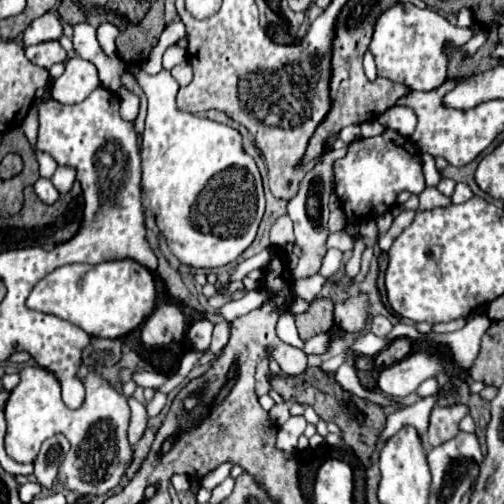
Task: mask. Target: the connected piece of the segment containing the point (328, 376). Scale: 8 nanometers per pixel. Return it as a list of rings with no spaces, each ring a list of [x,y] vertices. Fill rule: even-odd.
[[[307,368],[299,376],[285,376],[285,378],[277,378],[277,376],[269,374],[269,382],[271,382],[271,388],[277,390],[283,396],[283,400],[297,402],[297,404],[303,404],[303,406],[313,406],[313,410],[319,414],[321,420],[335,422],[341,428],[343,442],[361,458],[361,462],[365,466],[371,466],[371,456],[375,452],[377,438],[379,438],[381,430],[385,428],[387,416],[385,416],[383,406],[355,398],[353,394],[345,392],[335,382],[335,374],[323,372],[321,368]]]

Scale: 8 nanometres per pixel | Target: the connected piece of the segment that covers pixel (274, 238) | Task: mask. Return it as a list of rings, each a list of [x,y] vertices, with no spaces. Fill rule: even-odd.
[[[281,216],[277,218],[277,222],[271,228],[271,244],[273,246],[283,246],[287,242],[293,242],[295,234],[293,234],[293,224],[289,216]]]

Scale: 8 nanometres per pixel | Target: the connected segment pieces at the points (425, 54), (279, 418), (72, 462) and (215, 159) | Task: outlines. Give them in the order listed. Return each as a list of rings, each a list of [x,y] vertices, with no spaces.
[[[395,4],[379,16],[369,50],[375,58],[379,76],[405,84],[411,90],[429,92],[447,80],[447,66],[451,60],[447,48],[461,48],[471,36],[471,28],[457,28],[431,8],[421,10],[413,4]]]
[[[286,402],[276,404],[270,411],[269,417],[273,424],[283,425],[290,417],[289,405]]]
[[[25,366],[19,372],[19,378],[19,384],[11,390],[5,406],[7,454],[15,462],[33,464],[42,443],[61,433],[69,438],[71,450],[59,466],[59,484],[67,490],[79,492],[81,496],[99,496],[115,488],[133,460],[133,448],[127,440],[127,426],[131,418],[127,398],[101,374],[89,372],[83,380],[87,392],[85,404],[79,410],[71,410],[61,400],[61,384],[53,372],[41,366]]]
[[[139,64],[127,66],[133,68],[135,80],[149,100],[141,150],[141,172],[143,172],[141,188],[143,194],[147,194],[151,214],[155,216],[155,222],[161,234],[165,236],[169,250],[191,268],[209,270],[231,264],[255,240],[259,222],[265,212],[263,184],[255,160],[243,150],[241,134],[237,130],[177,108],[175,98],[179,84],[171,76],[171,72],[163,70],[157,76],[149,76],[141,70]]]

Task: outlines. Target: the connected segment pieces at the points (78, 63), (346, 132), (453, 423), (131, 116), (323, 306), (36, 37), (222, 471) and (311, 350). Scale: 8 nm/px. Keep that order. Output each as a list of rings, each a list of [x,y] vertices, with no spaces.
[[[73,56],[65,62],[65,72],[61,78],[53,80],[51,96],[61,104],[83,102],[99,86],[97,68],[79,56]]]
[[[355,124],[355,126],[347,126],[347,128],[343,128],[341,132],[339,132],[339,138],[345,142],[345,144],[351,144],[351,142],[355,142],[355,140],[359,140],[361,138],[361,128]]]
[[[461,404],[457,406],[449,406],[449,408],[441,408],[435,406],[431,412],[431,424],[429,424],[429,434],[427,434],[427,442],[431,446],[439,446],[449,438],[455,438],[459,432],[459,422],[463,420],[463,416],[467,416],[469,410]]]
[[[121,86],[117,90],[117,96],[119,96],[120,115],[123,116],[123,120],[135,122],[135,118],[139,114],[139,96],[135,92],[127,90],[125,86]]]
[[[313,300],[309,312],[297,316],[299,330],[329,330],[333,324],[335,320],[331,300]]]
[[[47,12],[43,14],[41,18],[33,20],[27,30],[23,32],[23,40],[25,40],[25,46],[31,46],[31,44],[41,44],[41,42],[47,42],[47,40],[59,40],[63,36],[63,26],[61,26],[61,20]]]
[[[233,462],[221,464],[219,468],[215,468],[213,472],[209,472],[209,474],[201,480],[201,486],[205,486],[205,488],[215,488],[215,486],[219,486],[219,484],[229,476],[231,468],[233,468]]]
[[[331,332],[317,334],[317,336],[313,336],[313,338],[309,338],[309,340],[305,342],[303,352],[305,352],[305,354],[317,354],[317,356],[319,356],[319,354],[325,354],[325,352],[329,352],[331,342],[333,342]]]

